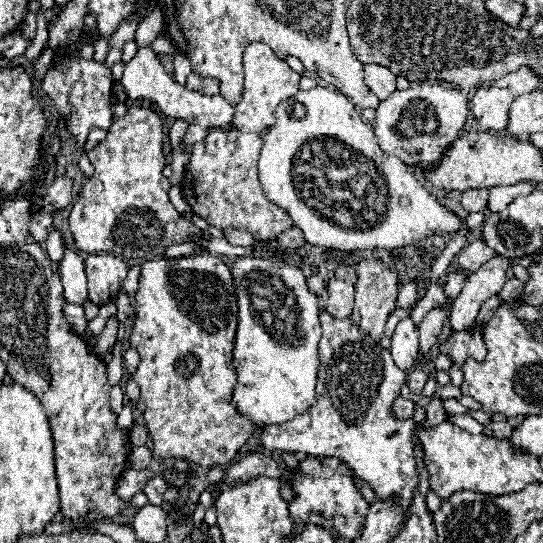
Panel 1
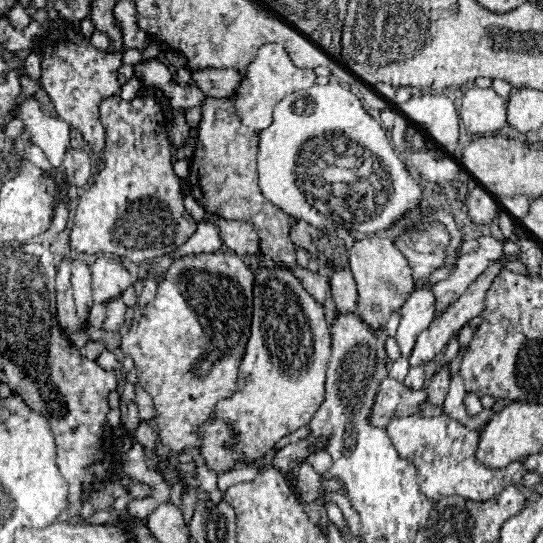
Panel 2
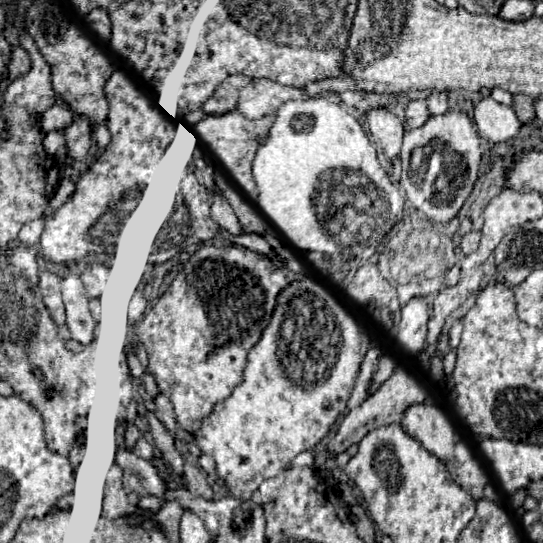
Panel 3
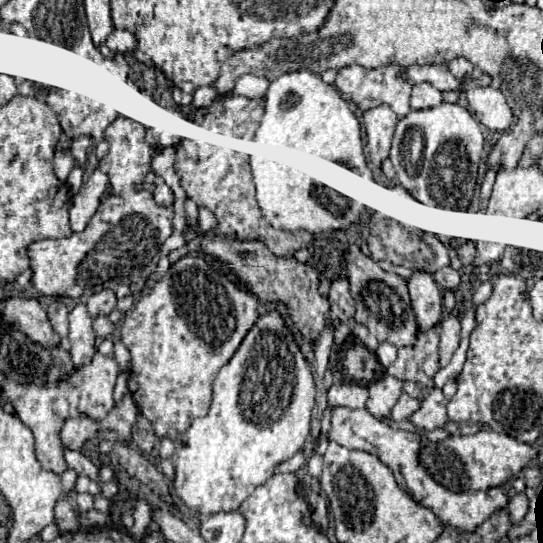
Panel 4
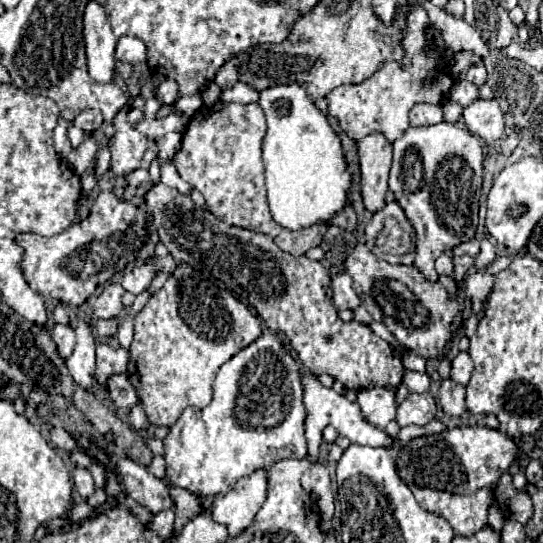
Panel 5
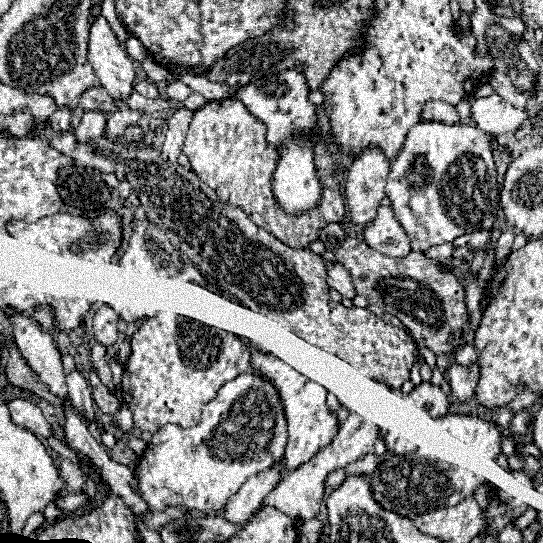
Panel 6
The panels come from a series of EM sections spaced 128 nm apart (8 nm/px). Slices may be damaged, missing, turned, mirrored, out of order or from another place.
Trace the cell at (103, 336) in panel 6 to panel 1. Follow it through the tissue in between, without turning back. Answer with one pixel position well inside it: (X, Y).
(104, 272)

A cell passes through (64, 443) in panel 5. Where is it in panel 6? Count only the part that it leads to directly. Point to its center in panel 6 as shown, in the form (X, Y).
(25, 414)

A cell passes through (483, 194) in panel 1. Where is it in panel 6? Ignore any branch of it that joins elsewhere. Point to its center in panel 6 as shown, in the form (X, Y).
(477, 241)

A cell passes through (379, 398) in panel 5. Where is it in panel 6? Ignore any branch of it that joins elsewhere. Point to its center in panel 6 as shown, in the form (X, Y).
(301, 493)

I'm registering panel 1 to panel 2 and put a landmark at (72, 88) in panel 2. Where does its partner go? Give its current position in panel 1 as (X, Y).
(69, 98)

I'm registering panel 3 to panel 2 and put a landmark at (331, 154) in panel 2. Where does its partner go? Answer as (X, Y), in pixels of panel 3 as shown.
(345, 179)

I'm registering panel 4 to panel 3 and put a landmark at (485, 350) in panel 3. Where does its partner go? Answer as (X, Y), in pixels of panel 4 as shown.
(492, 345)

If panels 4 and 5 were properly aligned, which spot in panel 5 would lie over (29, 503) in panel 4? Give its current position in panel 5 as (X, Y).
(37, 495)

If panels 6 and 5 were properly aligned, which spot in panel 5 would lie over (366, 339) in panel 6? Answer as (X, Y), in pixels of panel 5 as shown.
(360, 355)

